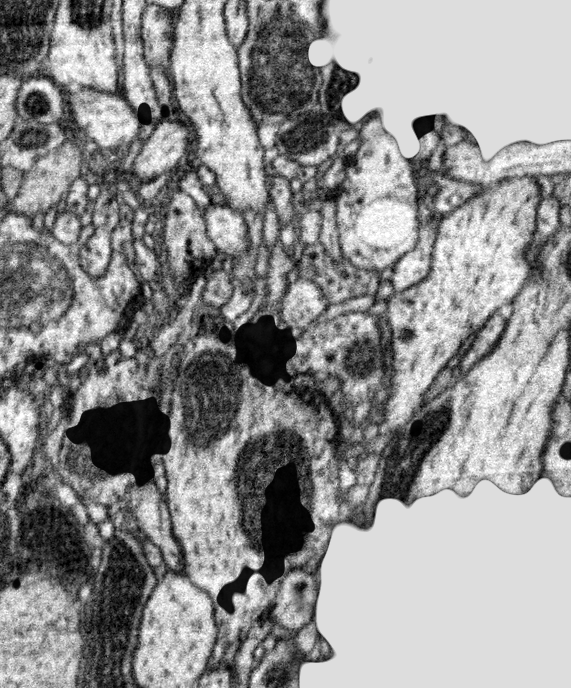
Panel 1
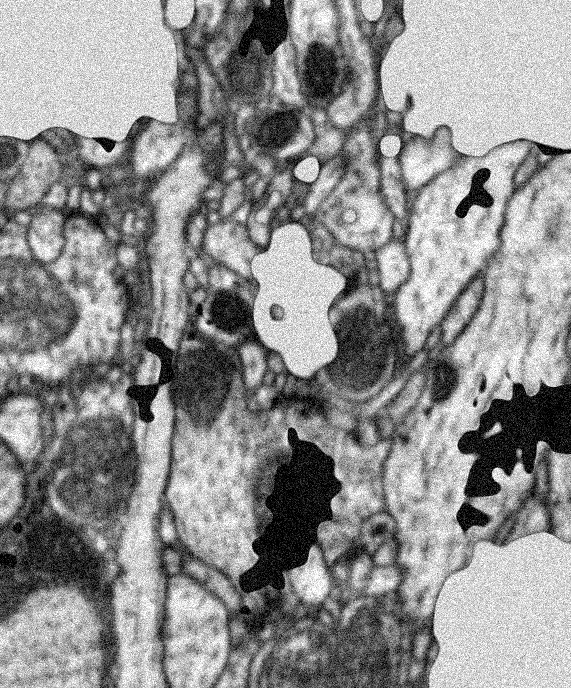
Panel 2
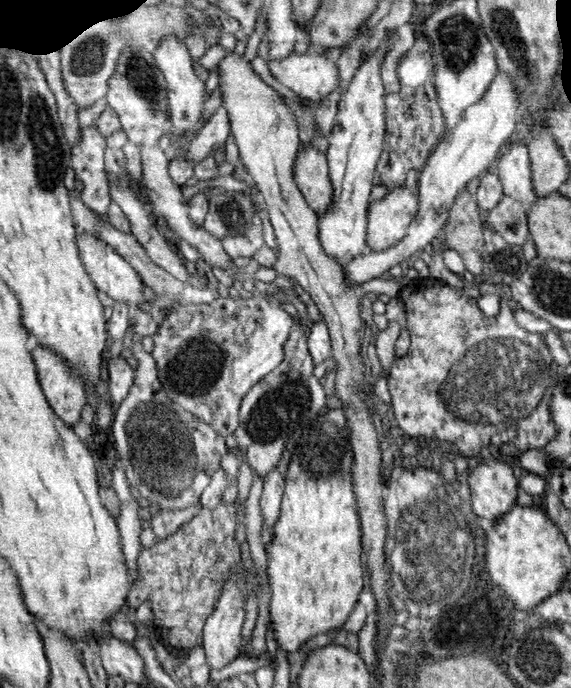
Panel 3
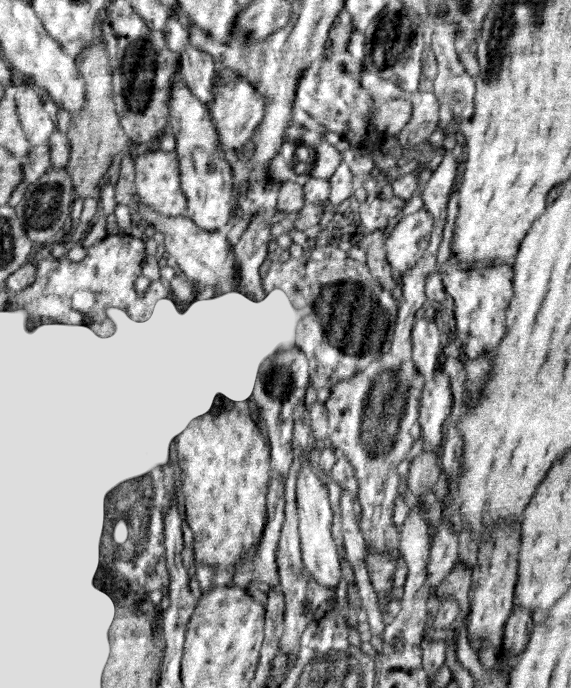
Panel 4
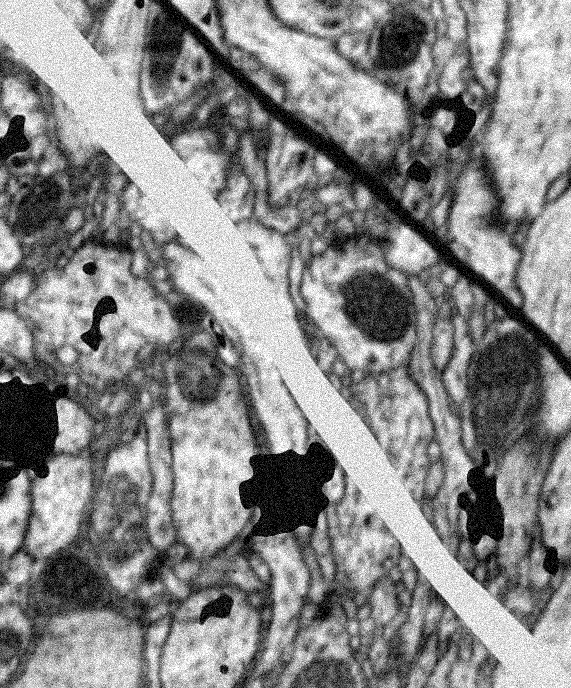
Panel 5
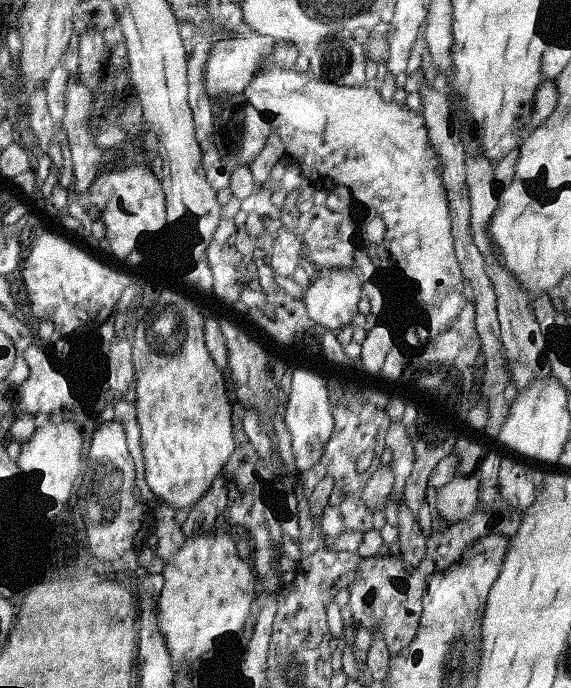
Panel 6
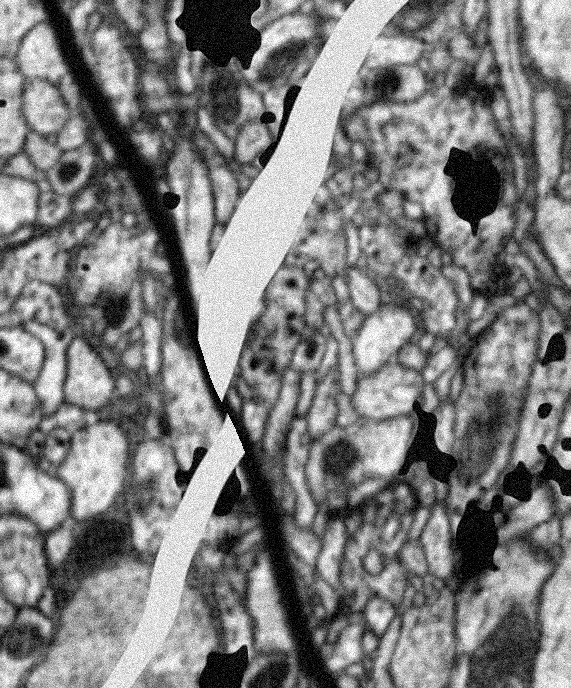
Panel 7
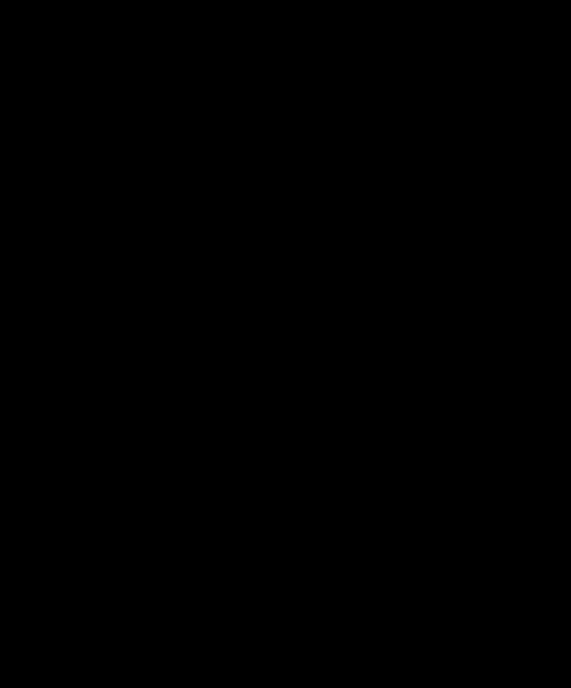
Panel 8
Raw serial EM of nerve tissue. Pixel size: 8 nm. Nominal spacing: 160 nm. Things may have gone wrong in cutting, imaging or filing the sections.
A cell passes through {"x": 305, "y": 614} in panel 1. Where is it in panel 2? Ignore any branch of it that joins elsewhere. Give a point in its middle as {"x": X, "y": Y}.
{"x": 308, "y": 571}

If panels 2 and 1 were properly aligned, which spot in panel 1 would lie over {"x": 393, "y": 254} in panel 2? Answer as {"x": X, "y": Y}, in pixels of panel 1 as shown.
{"x": 411, "y": 265}

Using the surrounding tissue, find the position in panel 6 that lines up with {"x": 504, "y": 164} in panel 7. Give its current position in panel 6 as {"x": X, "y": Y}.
{"x": 448, "y": 149}

